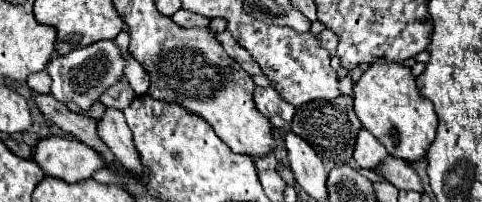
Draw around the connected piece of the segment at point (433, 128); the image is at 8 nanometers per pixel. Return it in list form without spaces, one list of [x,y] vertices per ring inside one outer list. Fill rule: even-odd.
[[[387,58],[375,60],[355,82],[353,98],[355,114],[363,128],[367,128],[391,156],[415,162],[427,152],[437,132],[437,114],[433,104],[417,94],[411,68],[399,62],[389,62]]]

